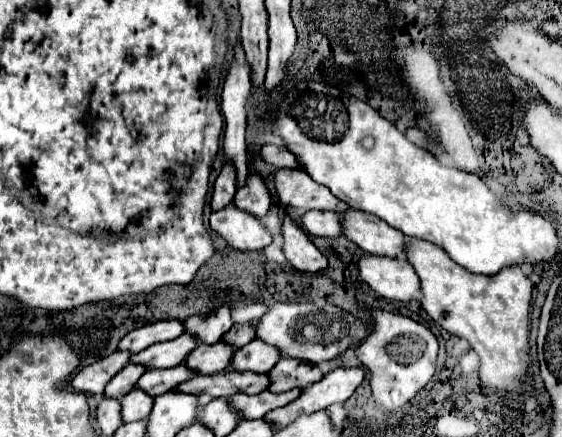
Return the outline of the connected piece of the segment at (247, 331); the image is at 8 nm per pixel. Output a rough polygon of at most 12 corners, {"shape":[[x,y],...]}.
{"shape":[[255,321],[237,323],[223,341],[243,347],[255,339]]}

